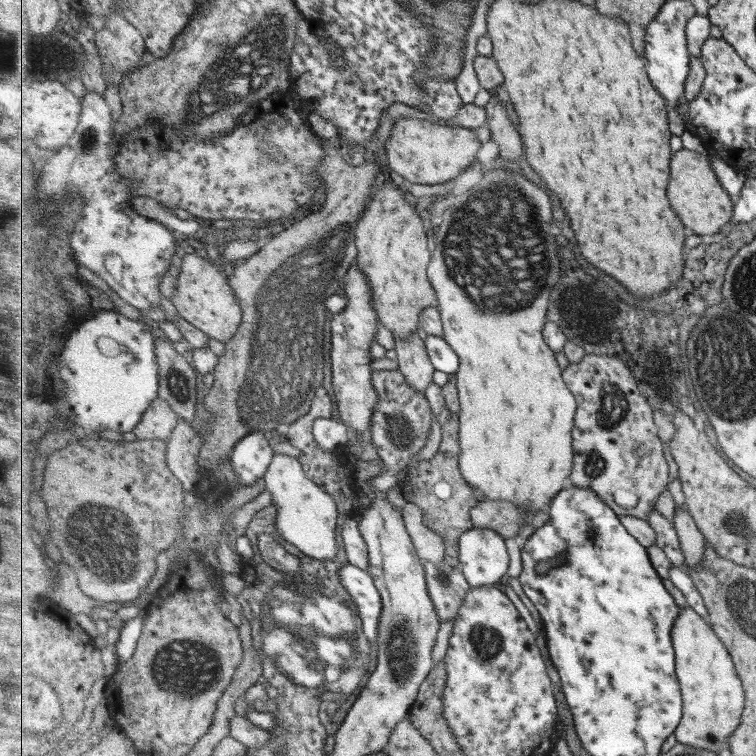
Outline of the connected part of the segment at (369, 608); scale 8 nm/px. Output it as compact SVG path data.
M349 563L340 568L338 579L357 608L366 638L375 644L384 607L382 595L372 574L360 566Z

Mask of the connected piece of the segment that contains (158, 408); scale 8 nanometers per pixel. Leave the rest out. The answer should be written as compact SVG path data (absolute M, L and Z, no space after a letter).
M157 397L150 408L147 409L142 421L134 430L134 434L137 439L166 440L165 438L176 429L180 419L180 416L167 400Z

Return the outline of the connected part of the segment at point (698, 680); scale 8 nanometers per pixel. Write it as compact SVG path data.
M693 608L680 610L672 630L676 670L682 686L682 722L674 732L679 744L715 751L730 747L731 734L741 724L746 708L746 689L737 676L733 657L713 626Z

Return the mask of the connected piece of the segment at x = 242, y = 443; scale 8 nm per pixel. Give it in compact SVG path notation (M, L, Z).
M263 430L246 434L235 445L231 458L236 481L245 488L265 478L274 456L275 452Z

